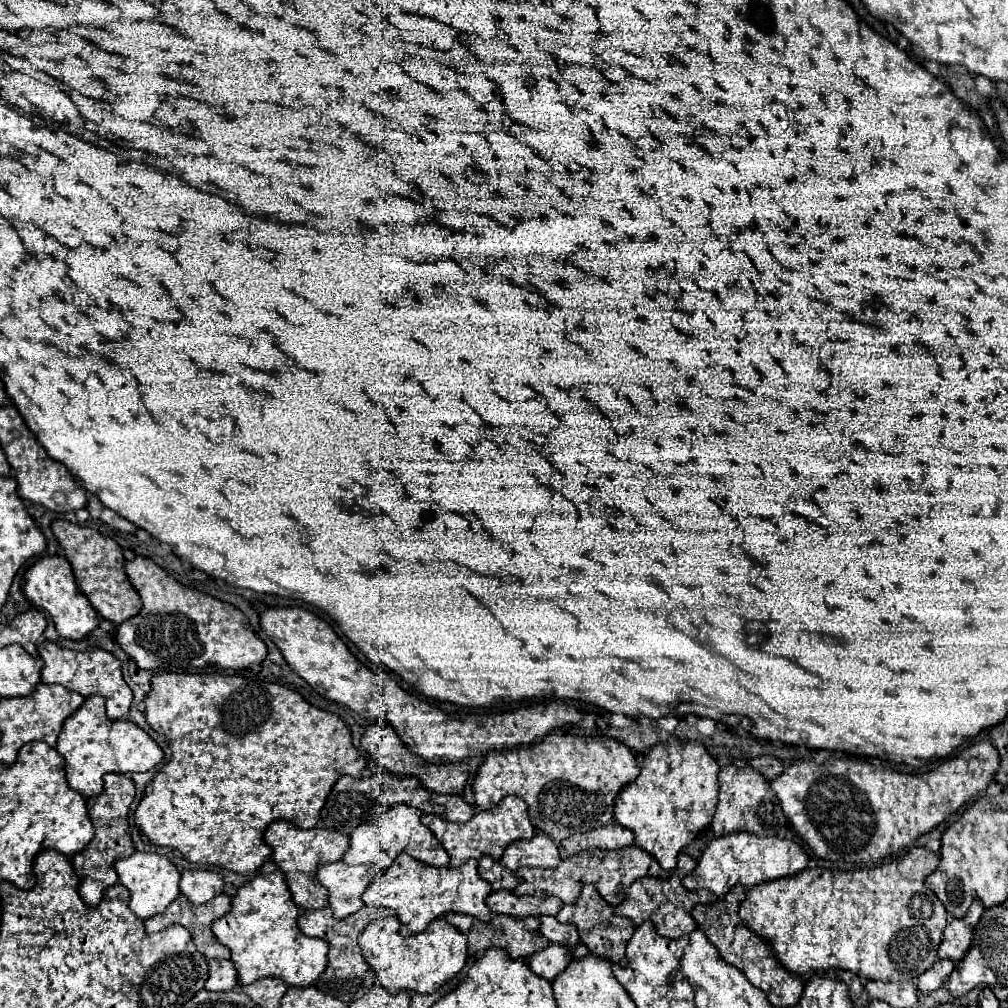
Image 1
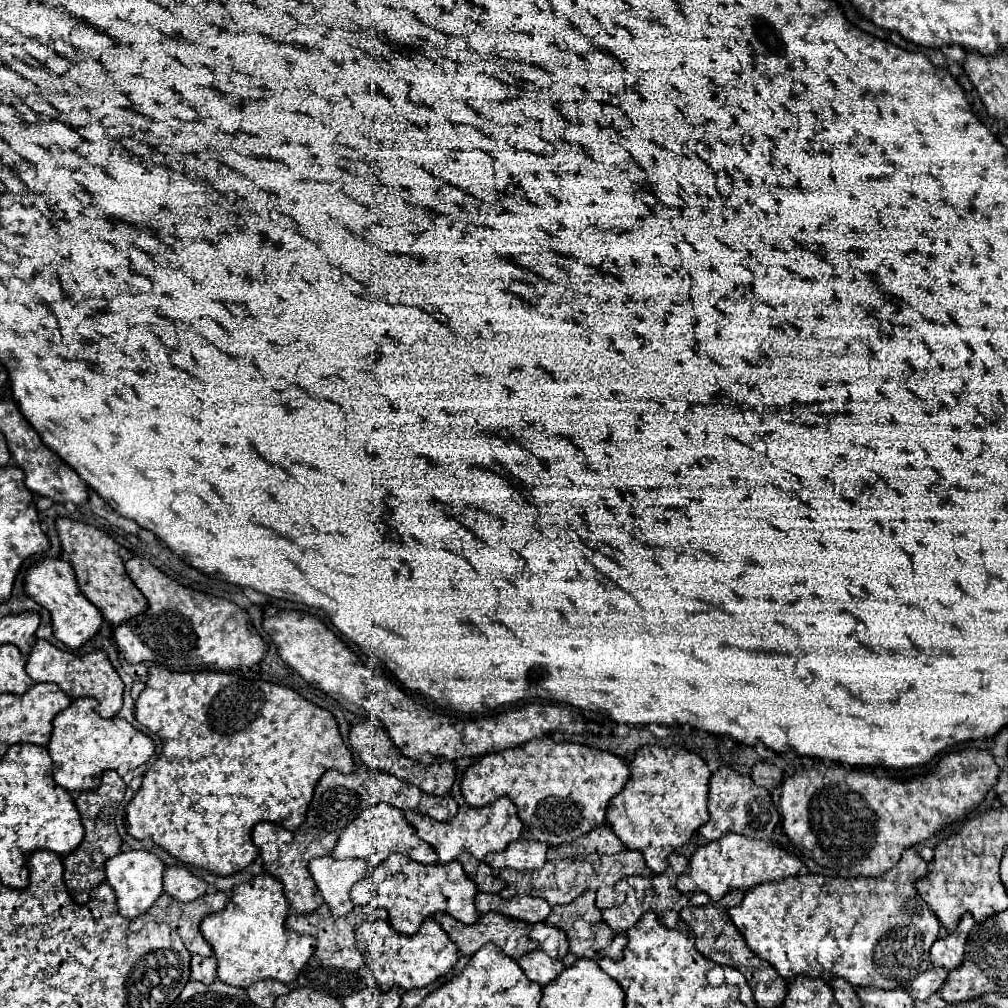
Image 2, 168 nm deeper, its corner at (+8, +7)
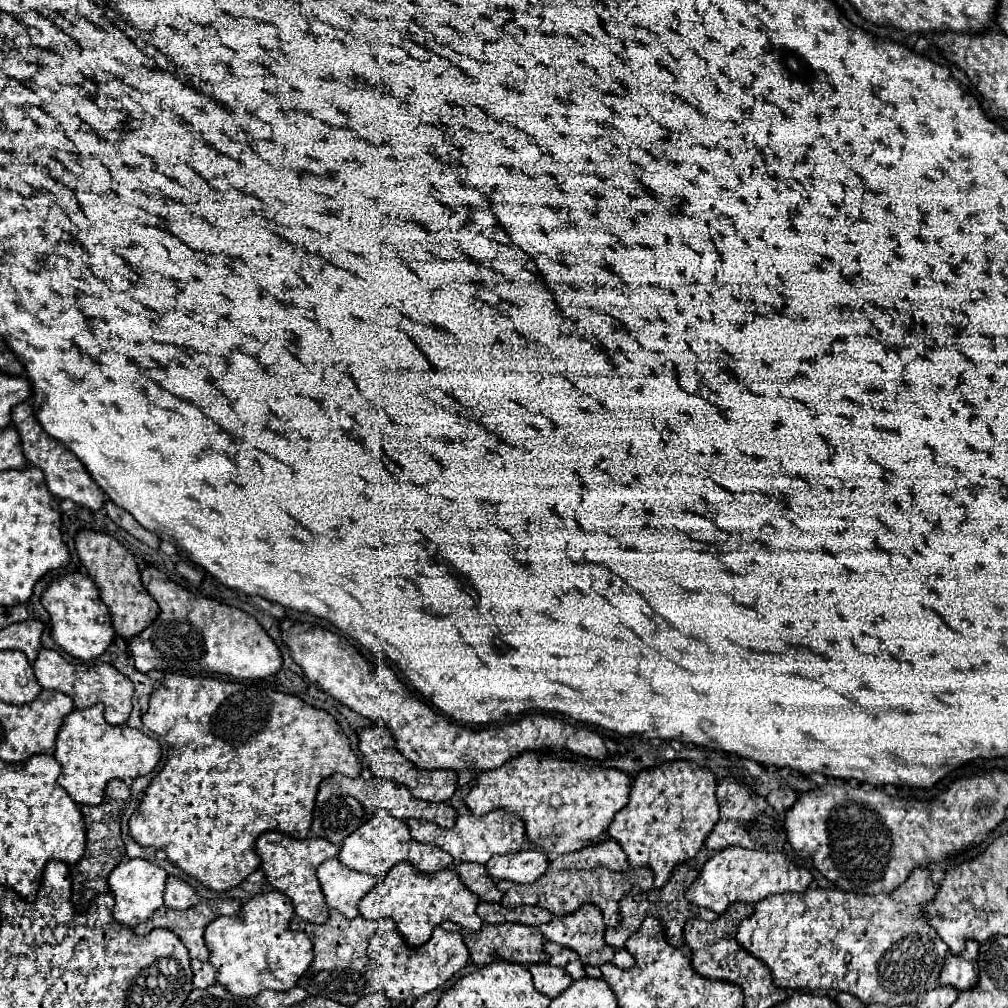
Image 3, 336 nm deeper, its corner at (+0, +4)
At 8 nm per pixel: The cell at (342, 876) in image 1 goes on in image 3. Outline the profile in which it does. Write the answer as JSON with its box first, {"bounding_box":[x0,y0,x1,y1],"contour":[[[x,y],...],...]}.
{"bounding_box":[317,858,375,918],"contour":[[[337,858],[325,860],[317,866],[317,878],[329,908],[335,908],[345,918],[359,916],[357,904],[365,892],[375,886],[375,876],[365,872],[353,872],[343,866]]]}

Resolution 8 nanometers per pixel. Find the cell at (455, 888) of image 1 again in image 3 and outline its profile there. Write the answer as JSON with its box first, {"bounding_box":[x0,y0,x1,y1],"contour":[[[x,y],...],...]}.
{"bounding_box":[359,862,483,946],"contour":[[[401,862],[361,898],[359,912],[369,920],[393,918],[405,942],[409,946],[421,946],[431,938],[433,928],[445,920],[457,922],[469,930],[479,930],[483,922],[475,912],[477,904],[479,898],[465,888],[461,878],[457,878],[457,870],[443,868],[439,872],[425,874],[409,866],[409,862]]]}

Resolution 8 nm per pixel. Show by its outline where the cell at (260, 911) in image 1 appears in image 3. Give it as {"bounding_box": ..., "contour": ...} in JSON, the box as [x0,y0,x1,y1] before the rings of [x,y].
{"bounding_box":[205,890,313,996],"contour":[[[269,890],[255,894],[235,916],[219,916],[205,930],[211,950],[209,962],[217,968],[217,982],[235,996],[257,996],[261,990],[289,990],[313,960],[313,944],[303,932],[289,930],[293,918],[291,900]]]}

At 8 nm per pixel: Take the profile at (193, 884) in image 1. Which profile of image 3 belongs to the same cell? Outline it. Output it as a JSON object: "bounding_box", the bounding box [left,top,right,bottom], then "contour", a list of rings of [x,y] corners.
{"bounding_box":[163,876,201,910],"contour":[[[175,876],[167,878],[167,888],[165,888],[163,898],[165,898],[165,906],[175,908],[175,910],[185,910],[185,908],[191,908],[191,906],[201,902],[195,888],[191,884],[187,884],[185,880],[175,878]]]}

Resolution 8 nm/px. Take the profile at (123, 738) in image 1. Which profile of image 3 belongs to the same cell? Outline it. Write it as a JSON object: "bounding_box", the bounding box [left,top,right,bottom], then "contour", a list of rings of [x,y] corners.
{"bounding_box":[55,706,161,806],"contour":[[[103,706],[73,710],[65,716],[55,740],[55,760],[61,764],[59,784],[77,804],[97,806],[103,792],[113,778],[137,778],[149,774],[161,758],[159,742],[141,730],[129,726],[111,726],[103,718]]]}

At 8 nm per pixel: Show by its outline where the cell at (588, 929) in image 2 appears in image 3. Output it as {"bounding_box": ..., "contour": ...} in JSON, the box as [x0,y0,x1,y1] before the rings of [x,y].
{"bounding_box":[539,904,635,970],"contour":[[[585,904],[585,906],[577,908],[573,914],[567,914],[565,918],[557,918],[555,916],[549,924],[539,926],[539,928],[541,928],[545,940],[551,940],[551,942],[555,942],[559,946],[565,946],[565,948],[575,950],[579,954],[579,958],[581,958],[583,964],[601,966],[601,964],[611,962],[611,964],[615,964],[615,966],[619,966],[623,970],[627,970],[627,968],[631,968],[635,964],[633,956],[625,948],[611,948],[611,946],[605,944],[603,936],[605,936],[605,928],[607,926],[603,924],[603,916],[601,916],[601,910],[597,906]]]}

